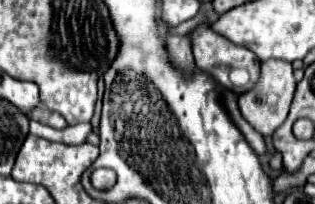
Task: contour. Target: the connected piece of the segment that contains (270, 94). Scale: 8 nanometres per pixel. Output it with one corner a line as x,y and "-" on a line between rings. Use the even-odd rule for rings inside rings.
270,59
264,61
260,67
260,79
258,83
246,91
238,95
238,107
242,117
263,136
271,136
288,116
290,103
294,99
294,91
296,91
296,79
292,75
292,65
286,61
278,61
278,59

